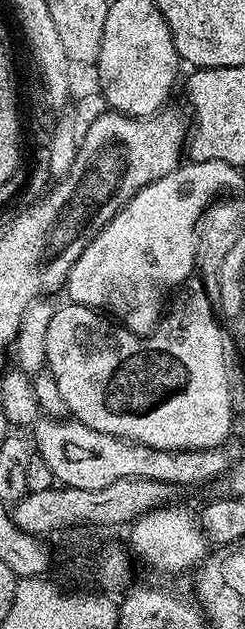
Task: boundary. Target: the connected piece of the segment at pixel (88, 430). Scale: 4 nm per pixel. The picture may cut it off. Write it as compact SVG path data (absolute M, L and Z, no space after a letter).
M43 416L41 420L34 425L33 448L44 459L44 463L48 463L48 467L52 467L52 475L55 482L67 489L100 491L104 487L108 487L108 483L116 483L116 479L156 479L175 487L181 487L181 485L202 485L205 481L207 483L217 481L228 468L228 460L226 461L221 448L168 451L167 449L148 447L135 441L126 441L123 437L96 431L92 427L88 427L84 423L73 419L55 419Z

